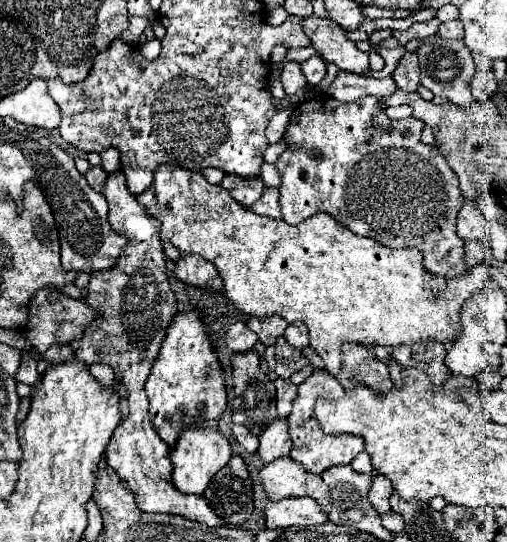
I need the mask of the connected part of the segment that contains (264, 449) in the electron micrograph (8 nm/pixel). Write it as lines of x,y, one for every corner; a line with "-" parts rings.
273,420
261,434
259,434
259,450
263,462
273,462
281,456
291,452
291,438
287,432
287,420

